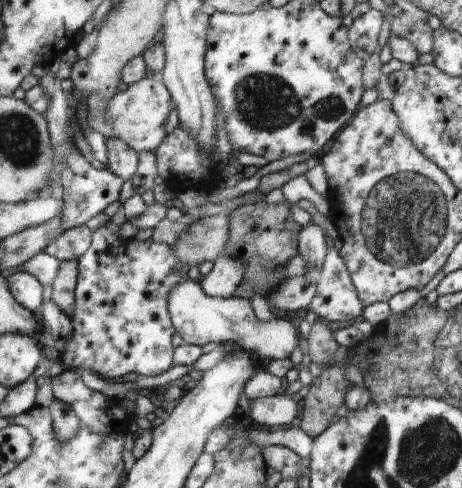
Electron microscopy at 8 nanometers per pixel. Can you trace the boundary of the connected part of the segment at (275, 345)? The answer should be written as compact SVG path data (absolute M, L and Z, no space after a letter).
M186 280L182 282L176 290L172 291L172 296L169 298L170 310L173 322L176 329L186 343L190 345L206 346L209 342L224 342L228 347L235 347L242 350L253 350L260 357L272 359L289 358L294 348L302 344L302 339L298 333L296 318L287 316L286 318L277 318L272 321L263 322L256 318L250 300L232 296L230 299L222 299L212 297L203 287L202 282L194 280Z

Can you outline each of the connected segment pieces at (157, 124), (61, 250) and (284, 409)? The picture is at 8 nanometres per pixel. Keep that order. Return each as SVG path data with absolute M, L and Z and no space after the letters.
M148 76L140 82L129 85L126 92L122 92L120 97L116 100L114 106L110 107L107 112L107 122L112 126L116 137L124 141L130 142L131 146L142 152L157 152L157 150L164 144L169 135L166 132L166 122L172 109L176 109L175 98L172 96L171 90L165 81L156 80L152 76Z
M80 225L62 233L47 248L46 252L62 262L79 261L92 248L94 231L90 226Z
M275 395L250 399L250 417L265 427L286 426L299 414L290 397Z

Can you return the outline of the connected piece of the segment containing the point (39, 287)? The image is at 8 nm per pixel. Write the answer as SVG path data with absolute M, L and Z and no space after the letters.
M15 271L8 273L8 278L15 298L30 311L44 305L44 285L30 272Z

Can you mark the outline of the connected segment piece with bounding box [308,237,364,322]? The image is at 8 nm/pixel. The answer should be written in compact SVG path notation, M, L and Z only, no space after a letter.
M327 237L327 242L327 255L316 282L316 296L308 309L330 322L354 320L363 314L364 307L344 260L332 247L330 237Z

